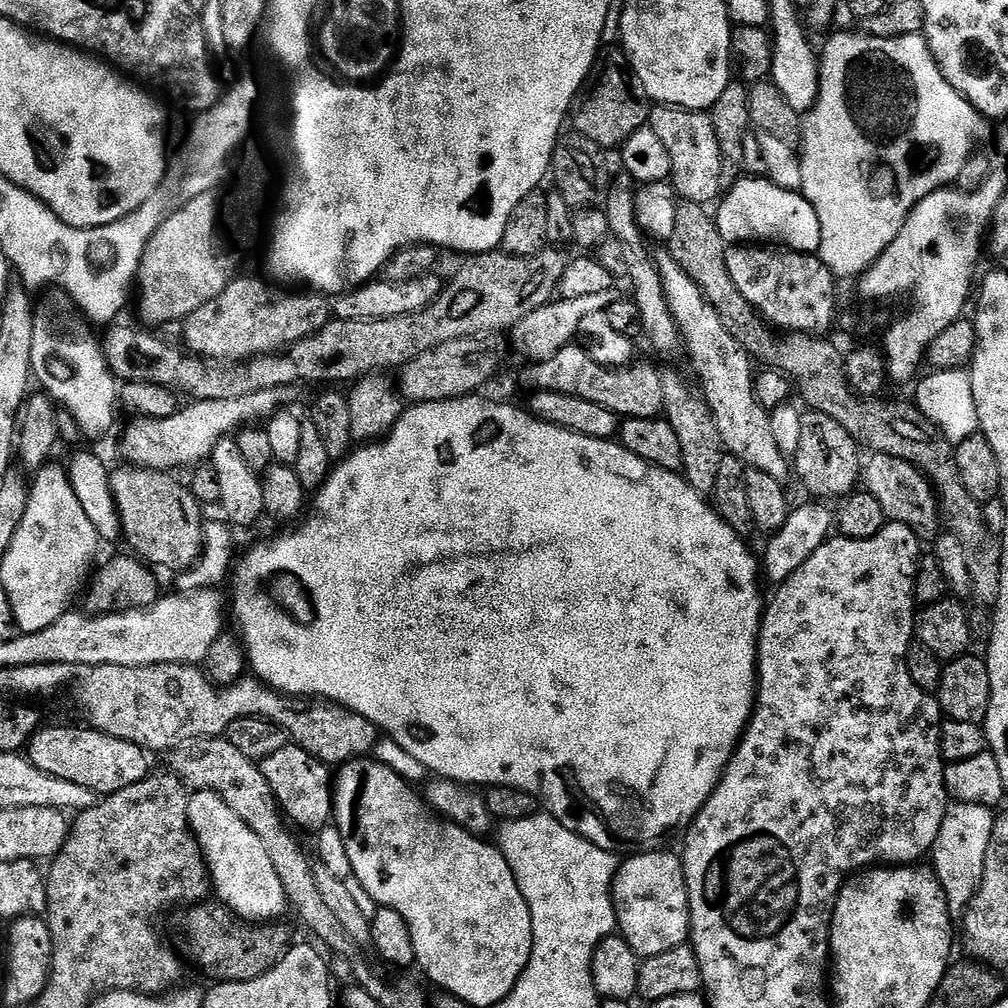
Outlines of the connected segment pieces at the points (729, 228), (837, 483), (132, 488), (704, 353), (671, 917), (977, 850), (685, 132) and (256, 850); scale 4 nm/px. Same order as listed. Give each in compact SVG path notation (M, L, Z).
M741 178L723 193L719 204L720 209L715 209L714 219L725 245L752 246L759 242L792 252L819 253L822 222L818 222L814 206L799 191L786 190L767 178Z
M805 411L800 421L801 441L792 457L795 476L797 474L801 484L815 499L847 497L859 483L862 472L862 458L860 460L857 455L860 450L856 440L838 422L821 412Z
M123 466L111 473L112 490L116 494L116 502L120 506L122 536L133 553L149 565L161 564L169 568L172 574L179 574L191 567L204 553L204 536L206 515L200 501L194 498L191 487L180 480L175 480L172 472L159 472L153 468Z
M671 254L657 255L655 265L664 283L664 296L669 312L676 320L677 330L683 347L688 347L688 356L692 359L692 368L700 379L699 391L712 411L714 422L718 426L720 443L731 455L743 460L748 468L762 470L762 474L770 474L770 478L787 481L790 476L789 457L778 450L778 442L774 442L774 434L770 431L769 409L762 407L756 397L756 378L754 361L748 352L722 326L722 318L718 318L718 310L710 306L710 302L702 294L702 290L674 262Z
M640 850L637 856L632 856L628 861L621 863L616 869L616 880L612 883L612 900L616 904L616 919L618 921L619 935L623 936L625 940L634 951L636 955L641 958L647 958L654 954L666 954L666 950L674 950L674 946L682 946L689 943L690 929L688 927L688 883L684 877L684 862L679 855L676 856L672 852L648 852L652 850Z
M949 803L942 830L930 853L930 867L946 894L949 913L960 914L974 898L982 882L982 866L986 866L986 846L990 846L990 830L994 830L993 809L977 804Z
M656 106L650 112L650 125L670 154L670 183L677 197L690 204L711 205L711 200L715 201L722 192L719 186L722 157L711 115L707 111L691 112L688 108Z
M193 791L188 798L188 823L200 844L200 851L204 853L210 884L219 903L240 919L253 922L276 922L283 917L280 915L284 911L289 911L290 903L282 878L278 878L274 871L274 862L270 862L262 838L258 838L258 834L254 834L254 830L250 830L250 826L226 806L222 797L215 792Z

